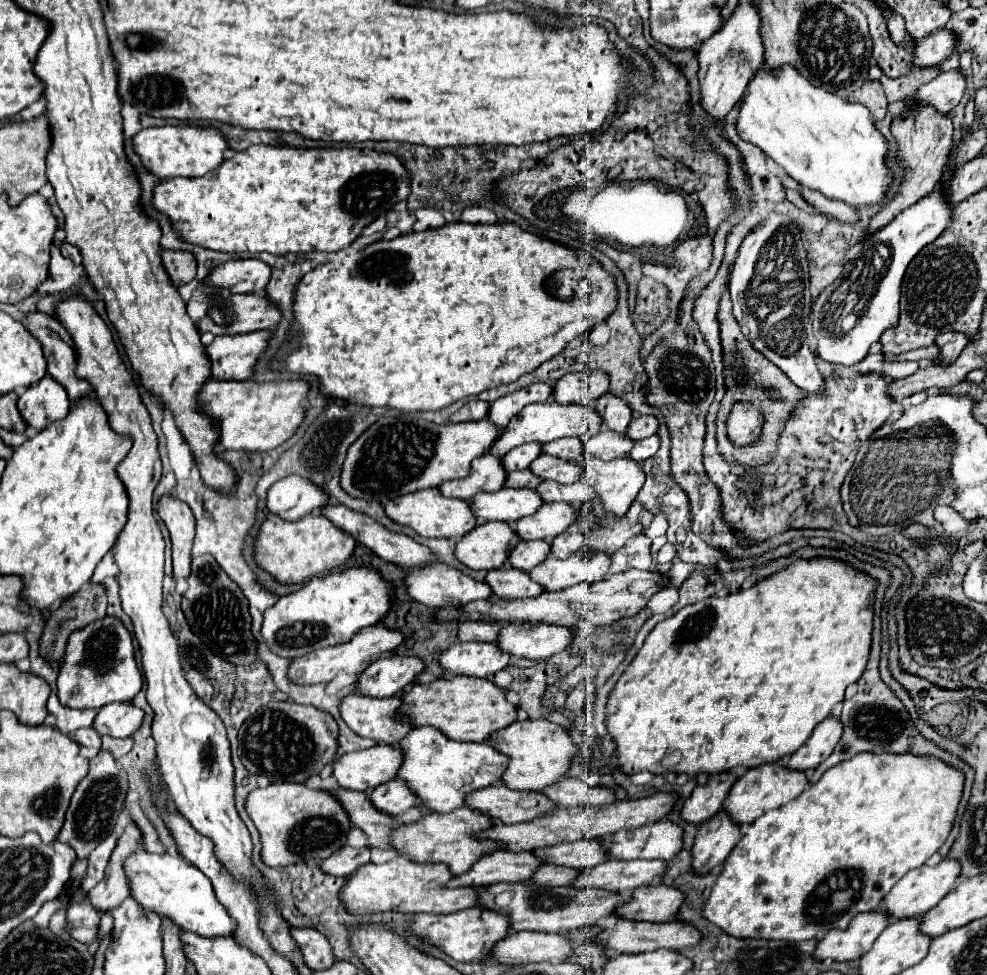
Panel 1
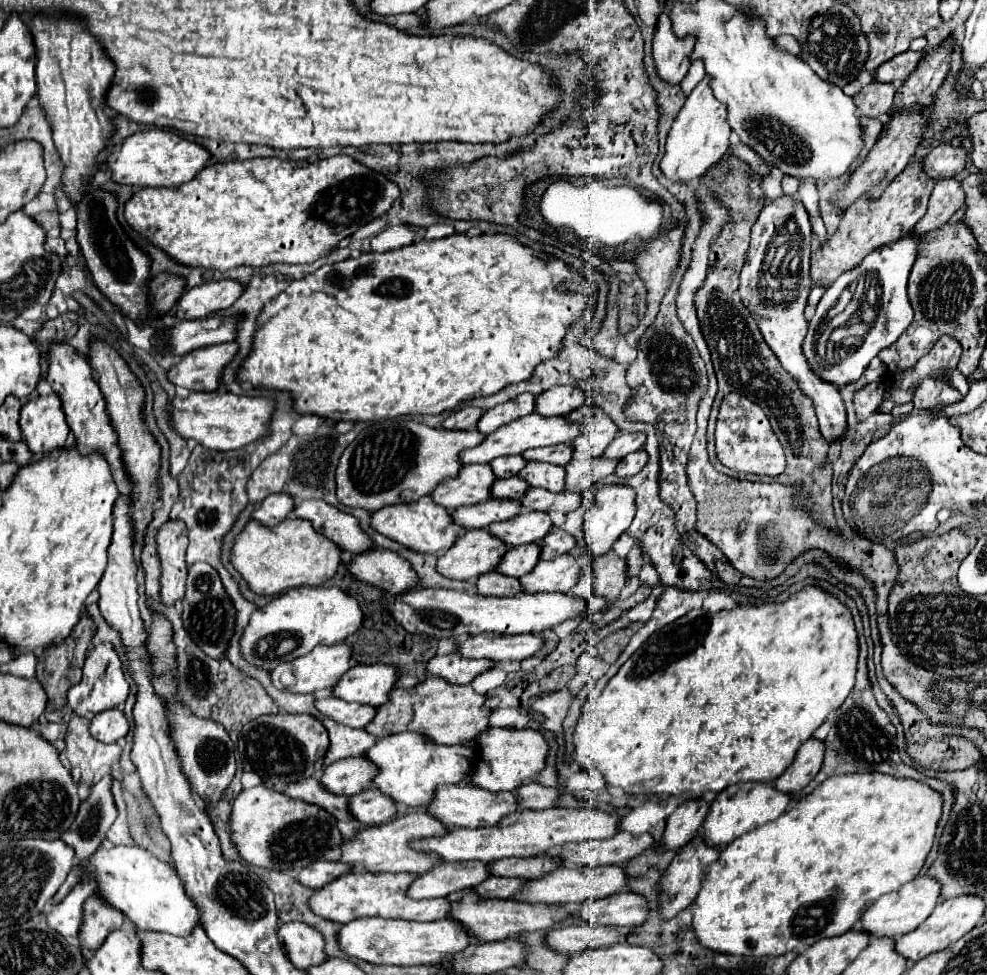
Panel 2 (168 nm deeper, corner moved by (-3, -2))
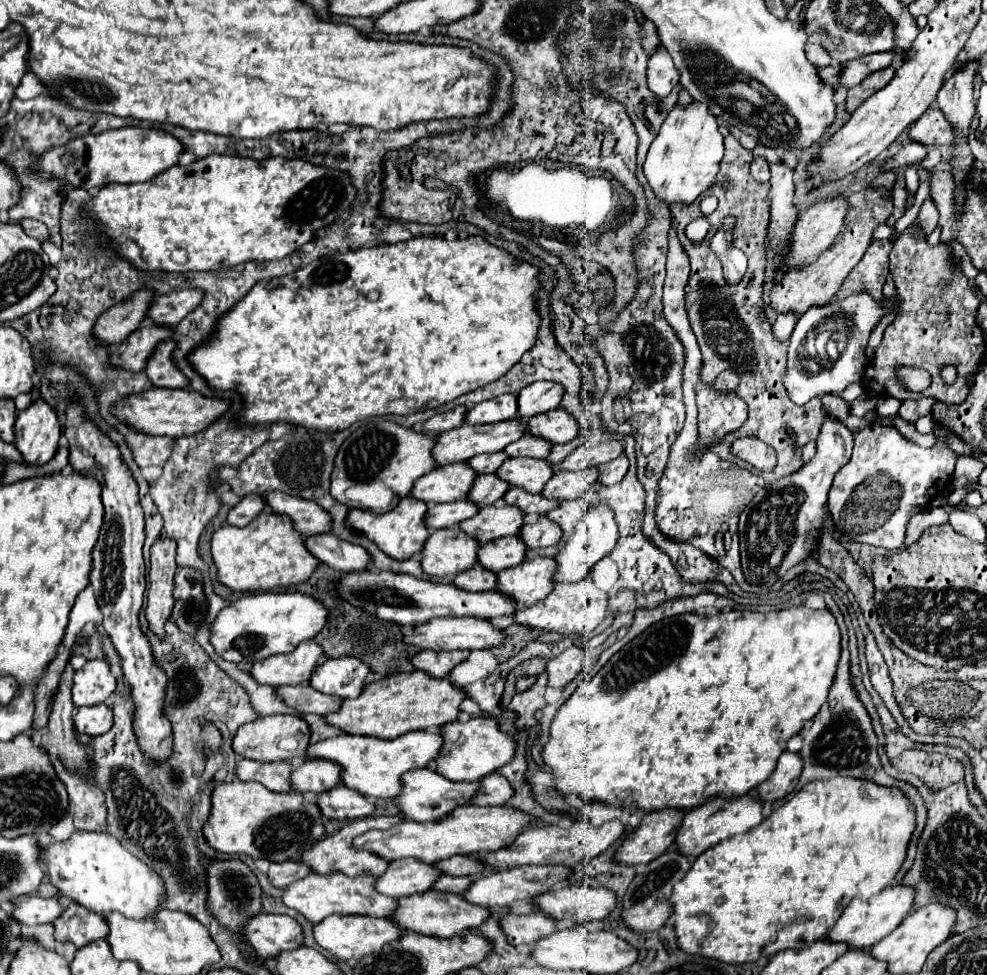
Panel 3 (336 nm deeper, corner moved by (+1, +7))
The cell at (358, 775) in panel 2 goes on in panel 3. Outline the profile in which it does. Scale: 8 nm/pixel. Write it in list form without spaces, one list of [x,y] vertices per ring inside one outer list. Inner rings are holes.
[[[304,761],[290,775],[290,787],[298,793],[324,793],[336,785],[336,765],[330,761]]]

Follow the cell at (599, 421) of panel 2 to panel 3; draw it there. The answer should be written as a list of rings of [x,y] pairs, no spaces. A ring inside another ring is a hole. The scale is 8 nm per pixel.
[[[554,409],[530,419],[522,419],[524,429],[528,435],[542,437],[550,443],[566,443],[578,435],[578,425],[574,417],[568,417],[564,409]]]

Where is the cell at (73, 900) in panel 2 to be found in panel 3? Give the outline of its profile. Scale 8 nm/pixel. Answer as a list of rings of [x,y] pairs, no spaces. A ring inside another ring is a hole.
[[[24,897],[16,903],[12,917],[20,925],[38,925],[38,923],[52,923],[62,913],[62,907],[56,897],[42,899],[42,897]]]

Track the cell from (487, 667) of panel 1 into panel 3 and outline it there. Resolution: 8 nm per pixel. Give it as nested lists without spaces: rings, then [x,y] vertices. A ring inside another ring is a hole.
[[[418,651],[412,657],[412,665],[430,677],[446,677],[452,667],[462,663],[470,651]]]

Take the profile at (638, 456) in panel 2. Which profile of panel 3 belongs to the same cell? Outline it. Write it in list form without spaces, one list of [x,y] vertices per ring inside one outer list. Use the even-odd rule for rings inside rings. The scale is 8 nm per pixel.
[[[620,455],[598,467],[598,481],[602,485],[616,485],[622,481],[626,469],[628,469],[628,459],[624,455]]]

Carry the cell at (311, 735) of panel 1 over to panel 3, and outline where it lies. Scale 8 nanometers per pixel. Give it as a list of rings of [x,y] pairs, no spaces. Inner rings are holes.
[[[272,715],[272,717],[258,717],[252,723],[246,723],[234,735],[232,749],[238,757],[248,757],[254,761],[286,761],[298,759],[304,755],[304,749],[310,741],[310,729],[306,721],[294,715]]]

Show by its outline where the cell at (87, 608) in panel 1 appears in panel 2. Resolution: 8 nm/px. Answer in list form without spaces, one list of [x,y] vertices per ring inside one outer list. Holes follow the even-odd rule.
[[[84,610],[80,622],[72,628],[70,636],[64,638],[64,642],[50,644],[46,650],[40,652],[38,666],[36,666],[36,678],[44,686],[44,690],[48,694],[48,700],[54,702],[56,708],[62,708],[64,706],[66,690],[70,686],[74,686],[74,684],[80,682],[80,678],[82,678],[82,666],[84,666],[84,658],[86,658],[86,650],[90,648],[90,640],[94,638],[94,634],[96,634],[96,624],[94,624],[94,620]]]

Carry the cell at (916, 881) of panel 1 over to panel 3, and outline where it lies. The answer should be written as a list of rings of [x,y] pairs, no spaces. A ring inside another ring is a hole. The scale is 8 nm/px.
[[[892,885],[884,889],[882,893],[878,893],[876,897],[870,897],[868,901],[852,899],[848,907],[844,909],[844,913],[840,915],[840,919],[836,921],[836,925],[830,929],[828,941],[846,943],[850,949],[870,951],[874,943],[884,939],[888,933],[892,933],[900,925],[900,921],[906,917],[910,907],[912,907],[912,889],[904,885]]]

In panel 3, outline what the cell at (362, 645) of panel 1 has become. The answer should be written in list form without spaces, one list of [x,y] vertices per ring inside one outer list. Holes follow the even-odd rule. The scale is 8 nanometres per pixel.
[[[304,641],[292,653],[272,655],[262,661],[256,661],[250,667],[250,675],[254,681],[270,687],[300,685],[308,681],[320,657],[322,657],[320,645],[316,645],[314,641]]]

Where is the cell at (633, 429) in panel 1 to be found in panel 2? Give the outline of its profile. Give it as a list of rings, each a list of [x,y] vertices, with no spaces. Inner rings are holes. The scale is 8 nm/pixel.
[[[620,432],[614,442],[608,446],[608,450],[604,452],[606,458],[624,458],[630,452],[636,452],[644,446],[646,442],[646,434],[644,432]]]

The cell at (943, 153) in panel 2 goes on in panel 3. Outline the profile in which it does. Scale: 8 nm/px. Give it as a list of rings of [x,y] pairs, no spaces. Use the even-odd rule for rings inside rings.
[[[908,143],[908,145],[904,145],[898,153],[894,153],[892,157],[888,157],[886,163],[882,165],[882,169],[884,169],[884,171],[892,171],[892,169],[896,169],[896,167],[918,165],[924,157],[926,157],[926,149],[924,149],[924,145]]]

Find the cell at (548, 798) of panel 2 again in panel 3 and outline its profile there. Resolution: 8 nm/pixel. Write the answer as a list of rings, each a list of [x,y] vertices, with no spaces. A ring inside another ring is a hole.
[[[490,773],[478,783],[478,793],[470,799],[470,805],[504,805],[512,797],[512,785],[506,777]]]

